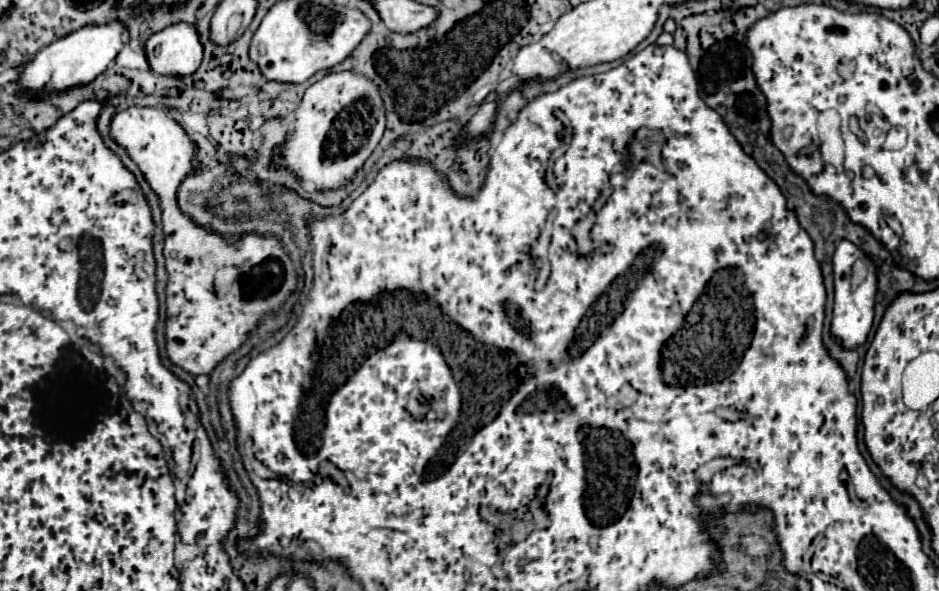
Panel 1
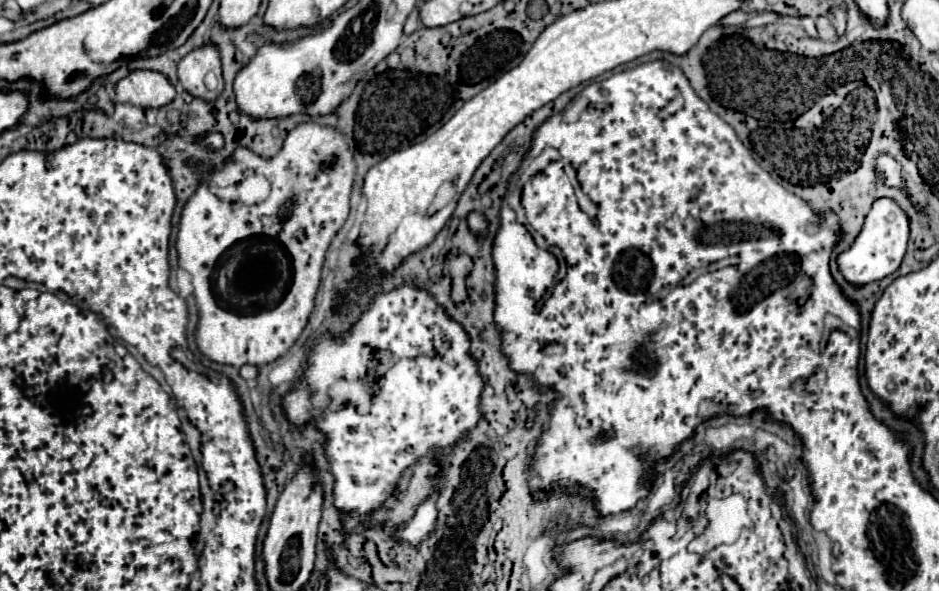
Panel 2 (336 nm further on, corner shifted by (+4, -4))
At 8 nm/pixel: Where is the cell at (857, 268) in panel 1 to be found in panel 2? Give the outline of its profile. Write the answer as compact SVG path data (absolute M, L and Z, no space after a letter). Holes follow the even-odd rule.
M889 197L877 199L871 205L865 225L863 225L859 237L855 239L855 243L851 245L851 249L843 251L837 259L843 277L853 285L865 285L865 283L887 277L889 273L893 273L901 265L905 249L907 249L907 239L909 239L907 213Z

